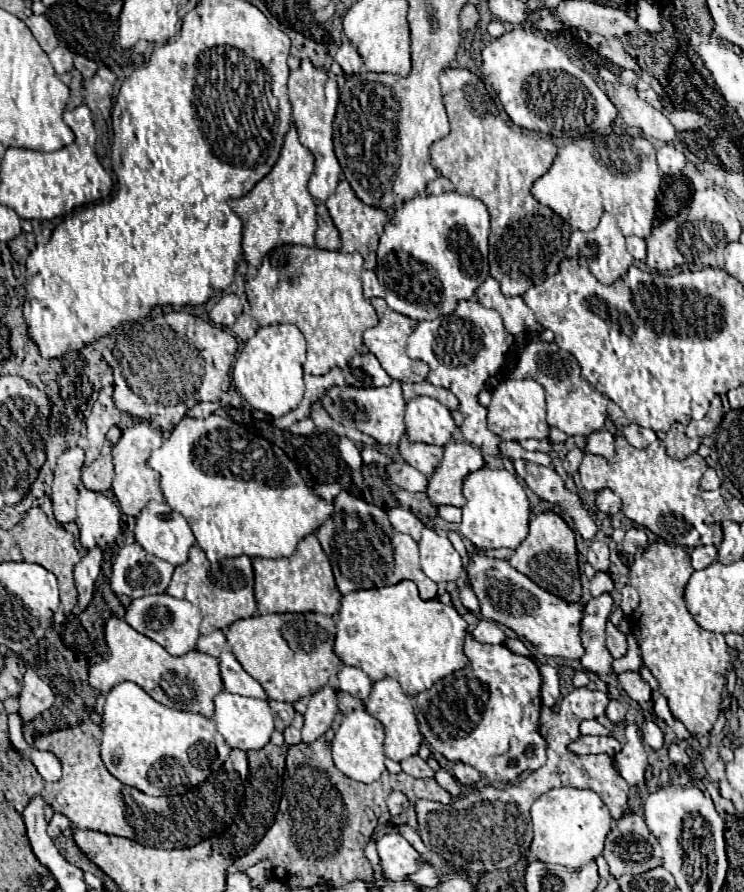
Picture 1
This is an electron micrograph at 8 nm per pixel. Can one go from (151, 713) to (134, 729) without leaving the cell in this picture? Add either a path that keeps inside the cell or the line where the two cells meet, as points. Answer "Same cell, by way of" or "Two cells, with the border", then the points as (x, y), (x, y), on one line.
Same cell, by way of (145, 724)

